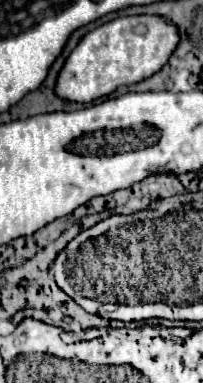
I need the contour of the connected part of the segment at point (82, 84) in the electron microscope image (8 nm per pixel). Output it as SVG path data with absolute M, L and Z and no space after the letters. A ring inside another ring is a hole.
M124 16L116 18L92 32L88 32L76 50L66 60L58 84L56 94L64 100L74 102L94 102L112 94L118 86L128 86L142 82L156 74L172 56L180 42L178 26L168 22L164 16Z

